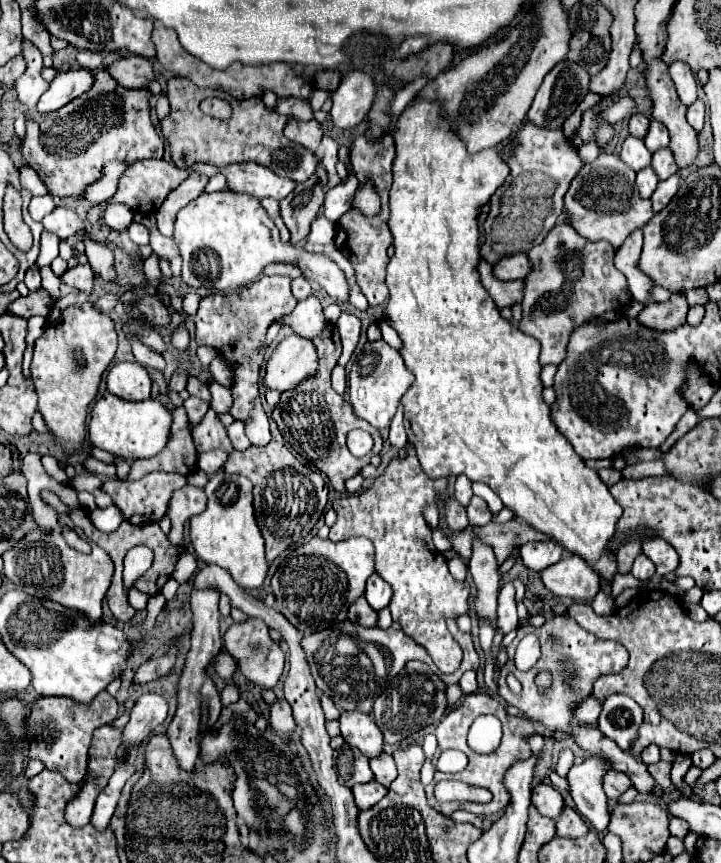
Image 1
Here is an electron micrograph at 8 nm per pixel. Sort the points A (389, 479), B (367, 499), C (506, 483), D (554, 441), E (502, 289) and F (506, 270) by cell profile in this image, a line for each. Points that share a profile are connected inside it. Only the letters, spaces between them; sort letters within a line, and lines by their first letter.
A B
C D
E
F

